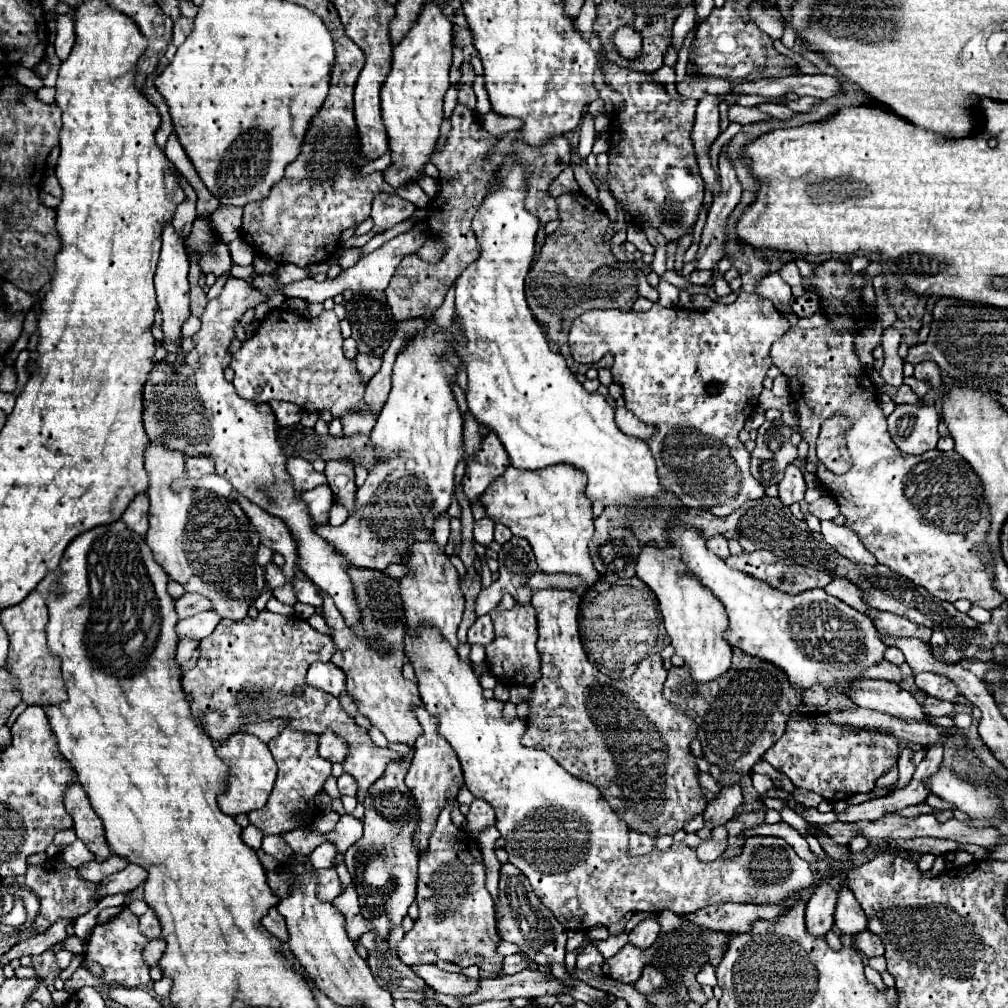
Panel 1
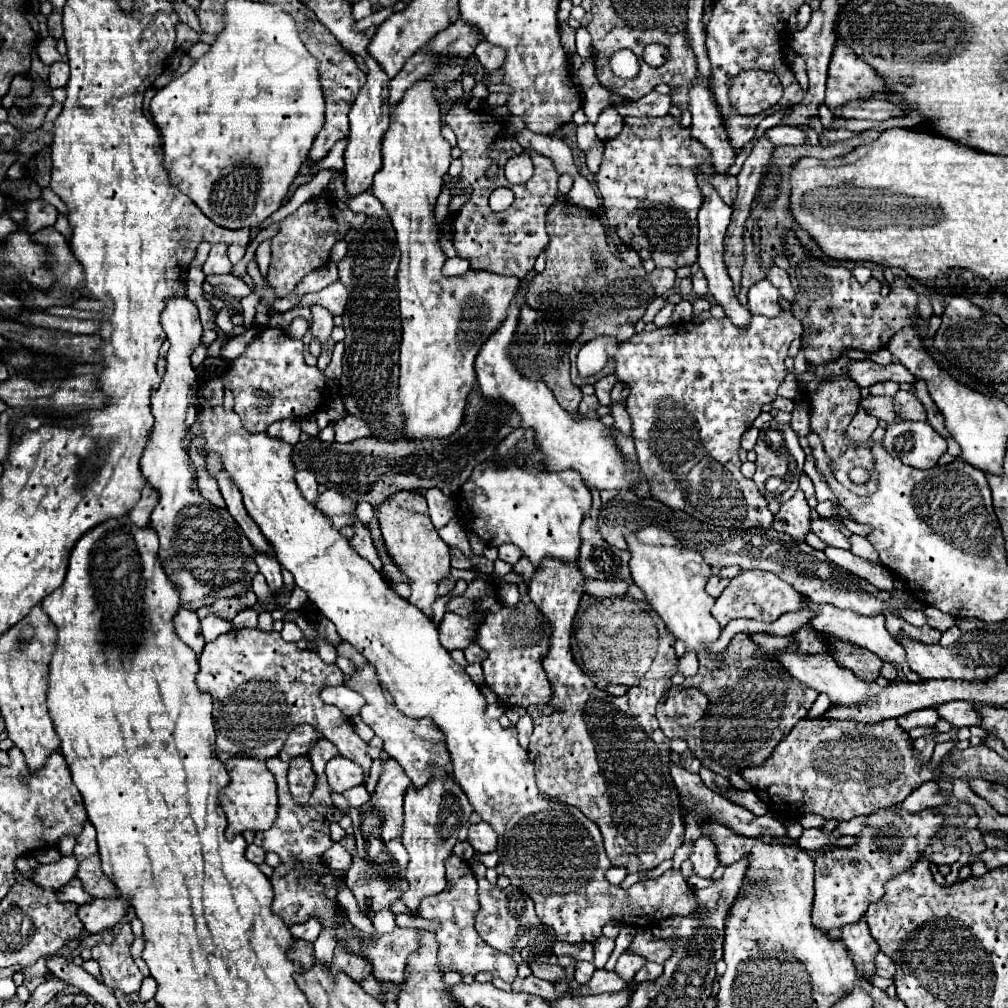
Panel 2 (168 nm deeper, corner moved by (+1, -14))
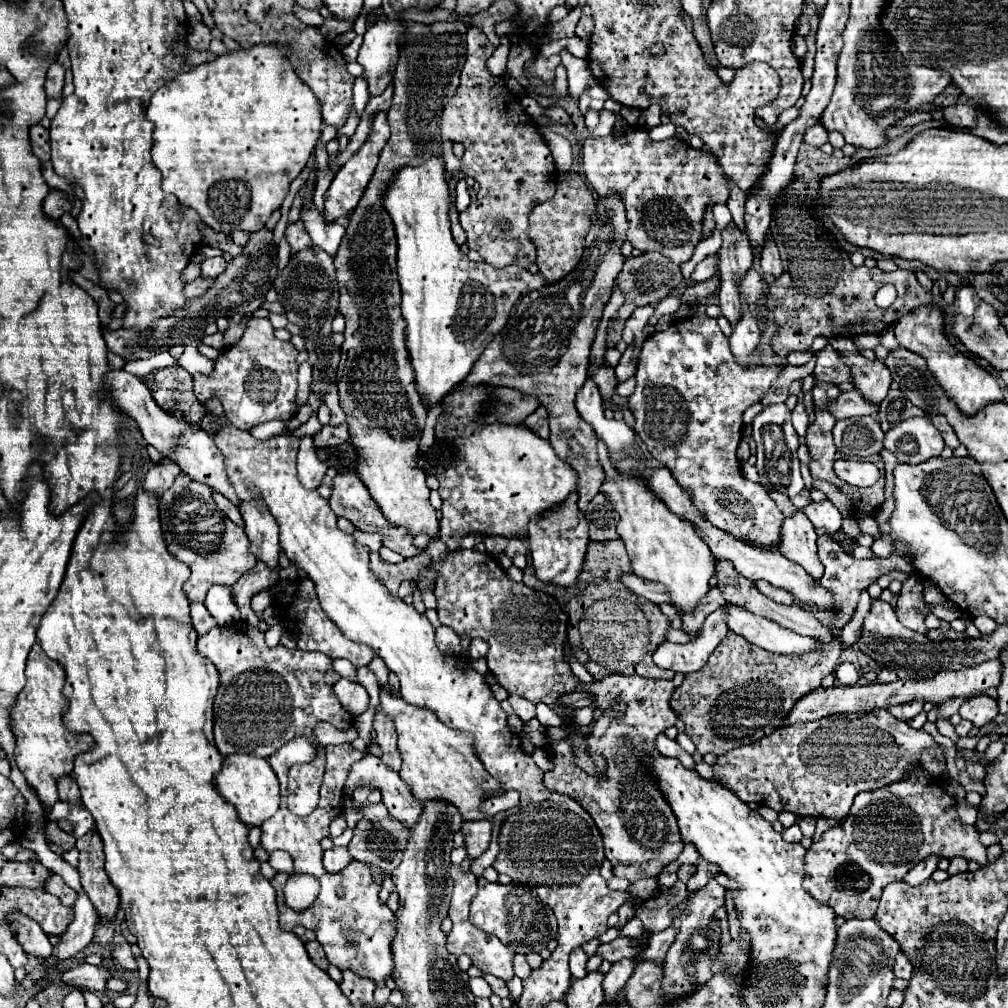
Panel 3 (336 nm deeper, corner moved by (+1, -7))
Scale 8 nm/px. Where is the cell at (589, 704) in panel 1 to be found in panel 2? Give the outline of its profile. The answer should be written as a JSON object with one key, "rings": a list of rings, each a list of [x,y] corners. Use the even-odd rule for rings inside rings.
{"rings":[[[545,559],[529,583],[529,597],[537,609],[551,623],[551,645],[543,657],[543,669],[551,683],[553,695],[549,705],[555,709],[547,717],[535,719],[535,729],[529,741],[529,759],[535,765],[535,775],[539,789],[549,795],[563,799],[569,805],[579,807],[587,817],[591,817],[603,835],[605,851],[613,865],[627,867],[629,873],[657,867],[661,861],[671,859],[675,849],[683,843],[685,823],[679,803],[677,787],[671,779],[671,745],[665,733],[659,729],[655,707],[661,697],[671,689],[671,679],[641,681],[631,687],[625,695],[613,697],[599,691],[595,683],[579,669],[571,655],[571,627],[581,599],[583,575],[579,567]]]}

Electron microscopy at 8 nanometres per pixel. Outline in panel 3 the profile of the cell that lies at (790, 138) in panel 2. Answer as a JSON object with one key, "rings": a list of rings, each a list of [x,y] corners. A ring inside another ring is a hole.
{"rings":[[[817,124],[817,126],[813,126],[813,128],[809,128],[809,130],[805,132],[805,142],[811,144],[811,146],[821,148],[823,144],[829,142],[829,132],[827,132],[821,124]]]}

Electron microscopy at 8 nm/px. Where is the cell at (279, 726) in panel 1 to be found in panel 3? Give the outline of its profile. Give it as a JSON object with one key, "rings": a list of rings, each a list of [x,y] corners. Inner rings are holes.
{"rings":[[[323,722],[315,726],[315,736],[319,738],[321,746],[335,746],[335,744],[351,744],[357,738],[357,730],[351,726],[349,730],[333,728],[331,724]]]}

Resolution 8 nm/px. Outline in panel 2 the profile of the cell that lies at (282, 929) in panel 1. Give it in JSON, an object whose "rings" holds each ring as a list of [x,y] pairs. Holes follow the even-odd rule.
{"rings":[[[295,939],[295,941],[293,941],[293,947],[287,951],[287,957],[307,969],[307,967],[311,967],[311,963],[313,963],[313,959],[315,959],[311,951],[313,951],[313,945],[311,945],[311,943],[307,943],[307,941],[303,941],[303,939]]]}

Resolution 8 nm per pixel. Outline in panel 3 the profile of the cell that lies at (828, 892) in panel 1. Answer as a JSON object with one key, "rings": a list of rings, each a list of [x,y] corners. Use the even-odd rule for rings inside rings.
{"rings":[[[917,766],[907,780],[855,796],[849,816],[807,850],[803,888],[821,904],[831,906],[837,916],[873,918],[883,888],[903,880],[927,856],[949,860],[959,856],[979,866],[987,864],[987,848],[981,844],[975,826],[961,824],[955,800],[943,790],[943,782]]]}

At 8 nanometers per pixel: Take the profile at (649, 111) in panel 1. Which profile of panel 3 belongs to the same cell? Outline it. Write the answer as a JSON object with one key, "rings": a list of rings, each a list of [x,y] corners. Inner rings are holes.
{"rings":[[[645,130],[623,132],[617,140],[587,138],[583,144],[583,172],[599,196],[617,190],[627,210],[627,240],[641,252],[661,252],[675,264],[693,256],[701,240],[703,214],[709,204],[723,204],[729,188],[713,156],[691,148],[687,142],[671,138],[651,142]]]}

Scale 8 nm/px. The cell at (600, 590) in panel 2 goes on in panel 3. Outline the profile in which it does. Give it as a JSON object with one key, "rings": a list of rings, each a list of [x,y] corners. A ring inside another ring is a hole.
{"rings":[[[625,576],[623,578],[625,582],[625,586],[627,588],[631,588],[635,594],[639,594],[641,598],[645,598],[645,600],[649,600],[649,602],[655,602],[655,604],[663,604],[663,602],[667,602],[667,604],[671,604],[671,596],[667,596],[667,588],[663,588],[663,584],[659,584],[659,582],[647,582],[647,580],[643,580],[643,578],[639,578],[639,576]]]}

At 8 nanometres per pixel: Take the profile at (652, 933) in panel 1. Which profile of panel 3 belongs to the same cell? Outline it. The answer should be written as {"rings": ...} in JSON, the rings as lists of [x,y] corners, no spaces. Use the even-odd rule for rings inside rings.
{"rings":[[[621,960],[611,966],[611,970],[605,974],[605,980],[603,980],[605,1004],[615,1004],[615,996],[617,996],[619,988],[623,988],[623,984],[627,984],[633,970],[635,970],[633,960]]]}

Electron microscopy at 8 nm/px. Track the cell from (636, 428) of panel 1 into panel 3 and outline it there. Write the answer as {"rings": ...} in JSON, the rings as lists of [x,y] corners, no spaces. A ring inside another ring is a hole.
{"rings":[[[599,366],[599,368],[593,372],[591,378],[597,382],[597,386],[599,386],[599,390],[601,390],[601,396],[603,396],[607,402],[611,402],[611,396],[615,394],[615,388],[617,388],[617,384],[615,384],[615,370],[613,370],[611,366]]]}

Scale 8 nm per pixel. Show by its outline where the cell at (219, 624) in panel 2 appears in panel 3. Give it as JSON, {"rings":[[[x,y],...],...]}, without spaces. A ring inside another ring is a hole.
{"rings":[[[221,584],[211,586],[205,598],[205,606],[213,614],[219,626],[229,626],[241,620],[239,608],[235,608],[231,586],[221,586]]]}

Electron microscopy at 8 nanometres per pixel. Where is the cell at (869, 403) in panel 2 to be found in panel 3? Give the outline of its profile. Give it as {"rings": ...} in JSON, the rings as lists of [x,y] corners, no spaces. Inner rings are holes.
{"rings":[[[849,390],[849,392],[841,392],[837,396],[837,400],[833,400],[831,404],[827,404],[827,410],[837,418],[853,418],[853,416],[863,416],[863,414],[871,414],[875,416],[875,412],[879,410],[879,406],[867,402],[863,396],[859,396],[857,390]]]}

